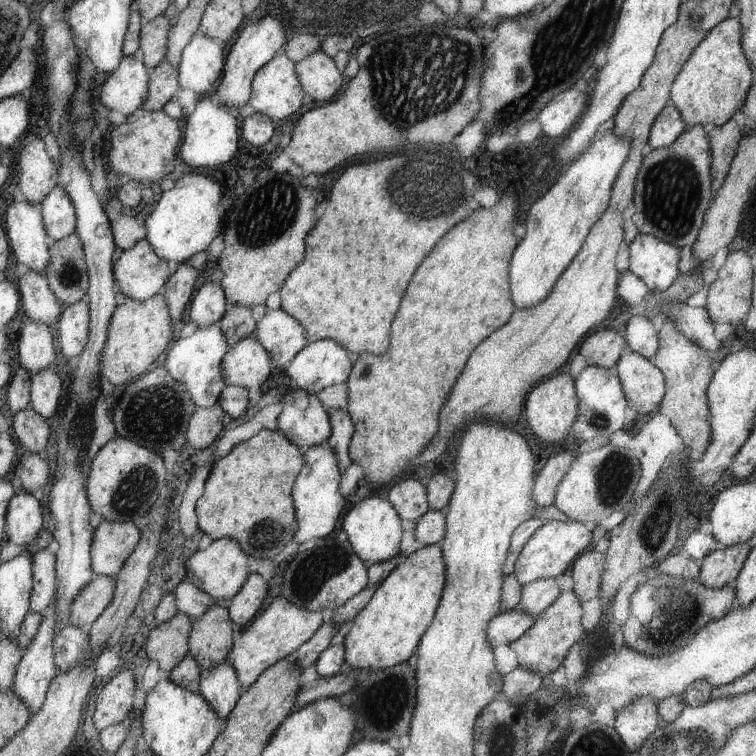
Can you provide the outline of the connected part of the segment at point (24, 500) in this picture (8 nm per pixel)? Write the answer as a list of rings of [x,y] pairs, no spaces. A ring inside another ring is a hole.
[[[27,490],[17,492],[7,512],[8,540],[20,546],[28,546],[36,540],[42,526],[44,516],[40,510],[40,502]]]

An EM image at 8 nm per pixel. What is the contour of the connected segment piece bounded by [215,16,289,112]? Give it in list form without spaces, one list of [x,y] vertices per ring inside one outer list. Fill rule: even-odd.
[[[266,16],[260,20],[250,21],[250,24],[240,36],[236,37],[236,42],[230,48],[227,56],[227,66],[223,78],[220,79],[218,89],[215,91],[217,99],[231,109],[247,111],[249,101],[253,95],[253,80],[258,72],[275,58],[278,48],[287,42],[288,34],[282,30],[282,22]]]

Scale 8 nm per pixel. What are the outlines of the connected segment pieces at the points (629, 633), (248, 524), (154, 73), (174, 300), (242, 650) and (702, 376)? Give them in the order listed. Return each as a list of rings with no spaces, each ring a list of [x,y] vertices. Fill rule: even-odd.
[[[657,575],[655,578],[635,586],[629,598],[629,619],[623,625],[624,645],[636,649],[637,652],[650,656],[667,655],[680,650],[688,641],[695,638],[695,634],[711,620],[718,620],[740,606],[737,590],[728,584],[719,589],[708,588],[700,581],[679,579],[666,575]]]
[[[262,429],[252,438],[235,444],[226,456],[214,463],[205,482],[205,491],[196,501],[195,511],[200,530],[214,541],[224,537],[235,540],[253,559],[274,559],[295,538],[297,512],[293,488],[303,466],[302,450],[280,431]]]
[[[165,58],[157,67],[150,69],[149,84],[147,102],[143,107],[149,111],[159,111],[181,90],[178,67]]]
[[[179,263],[179,267],[167,280],[166,287],[161,293],[168,300],[169,313],[173,317],[180,318],[184,308],[192,302],[198,273],[199,271],[189,263]]]
[[[284,598],[273,599],[266,610],[262,610],[248,626],[243,628],[242,636],[235,642],[232,651],[234,658],[231,663],[238,673],[242,689],[251,687],[264,671],[302,647],[326,621],[327,618],[320,611],[298,608]]]
[[[666,319],[657,334],[659,347],[652,357],[666,377],[666,394],[659,404],[658,412],[671,420],[674,430],[684,439],[692,452],[703,454],[711,443],[711,413],[707,388],[711,384],[710,360],[703,348],[696,345],[682,332],[674,319]]]

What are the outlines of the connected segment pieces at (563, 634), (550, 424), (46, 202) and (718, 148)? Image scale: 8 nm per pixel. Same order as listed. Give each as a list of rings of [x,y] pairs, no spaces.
[[[564,591],[546,611],[538,614],[534,626],[528,632],[510,643],[510,648],[516,653],[519,666],[541,677],[556,672],[564,656],[568,654],[570,646],[576,644],[578,640],[582,642],[584,628],[580,620],[582,620],[582,606],[579,597],[574,591]]]
[[[568,370],[544,379],[531,390],[525,406],[526,422],[538,438],[544,442],[564,442],[570,436],[569,431],[579,416],[579,395],[575,389],[575,379],[569,375]]]
[[[54,187],[40,204],[47,234],[55,241],[74,235],[77,230],[77,212],[67,190]]]
[[[729,120],[707,134],[713,156],[711,164],[713,200],[724,184],[729,166],[736,154],[735,150],[743,134],[735,120]]]

